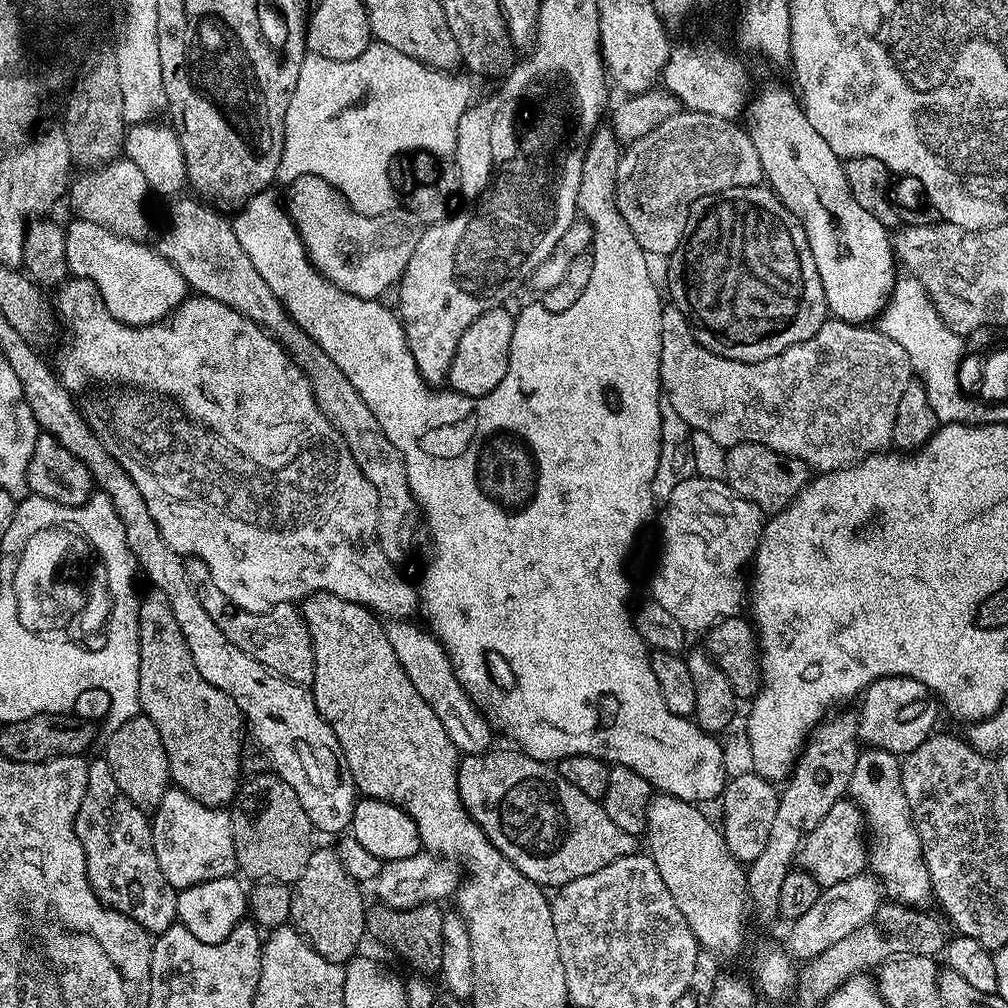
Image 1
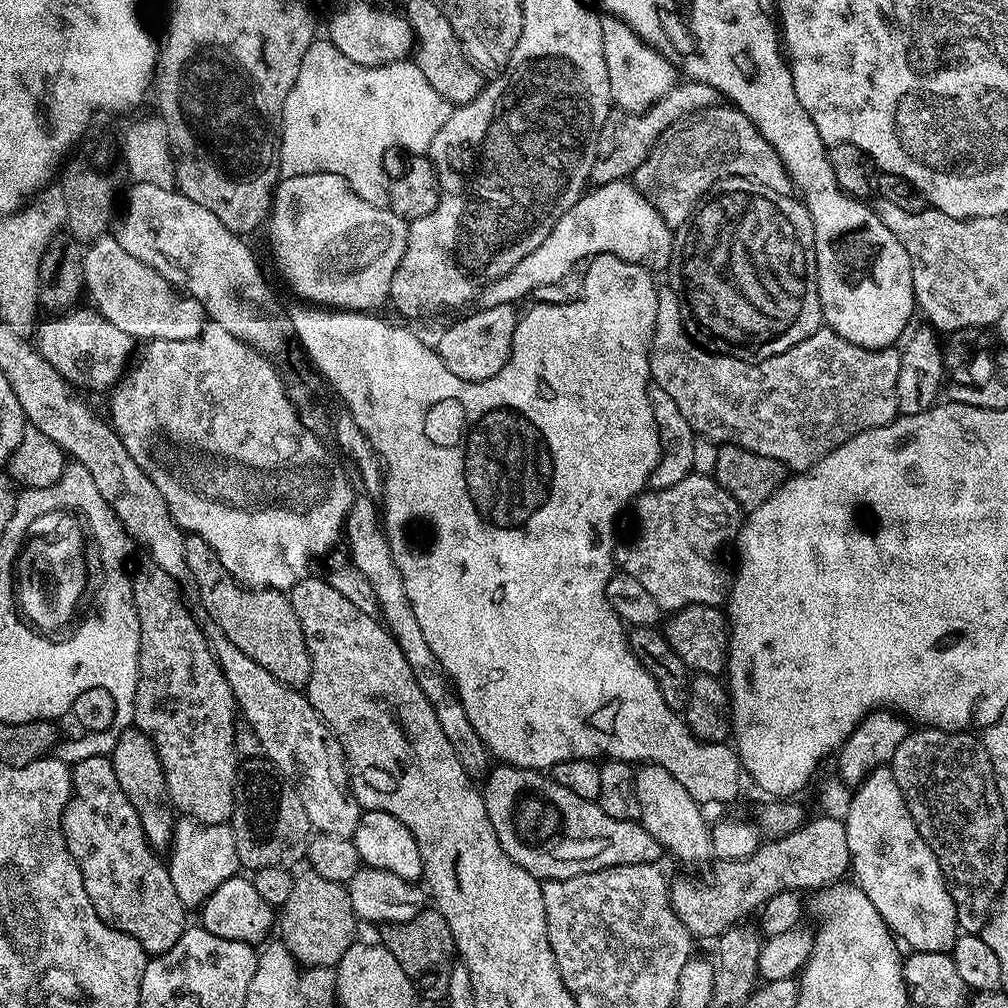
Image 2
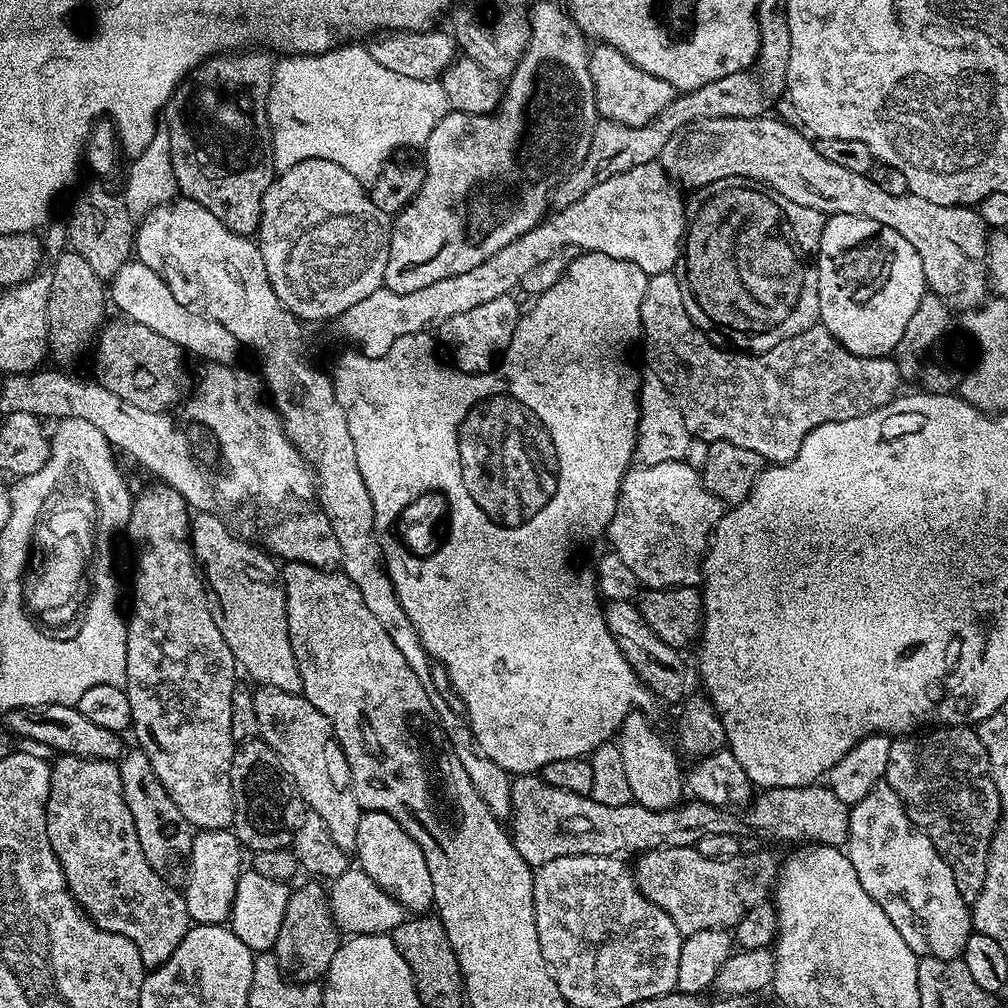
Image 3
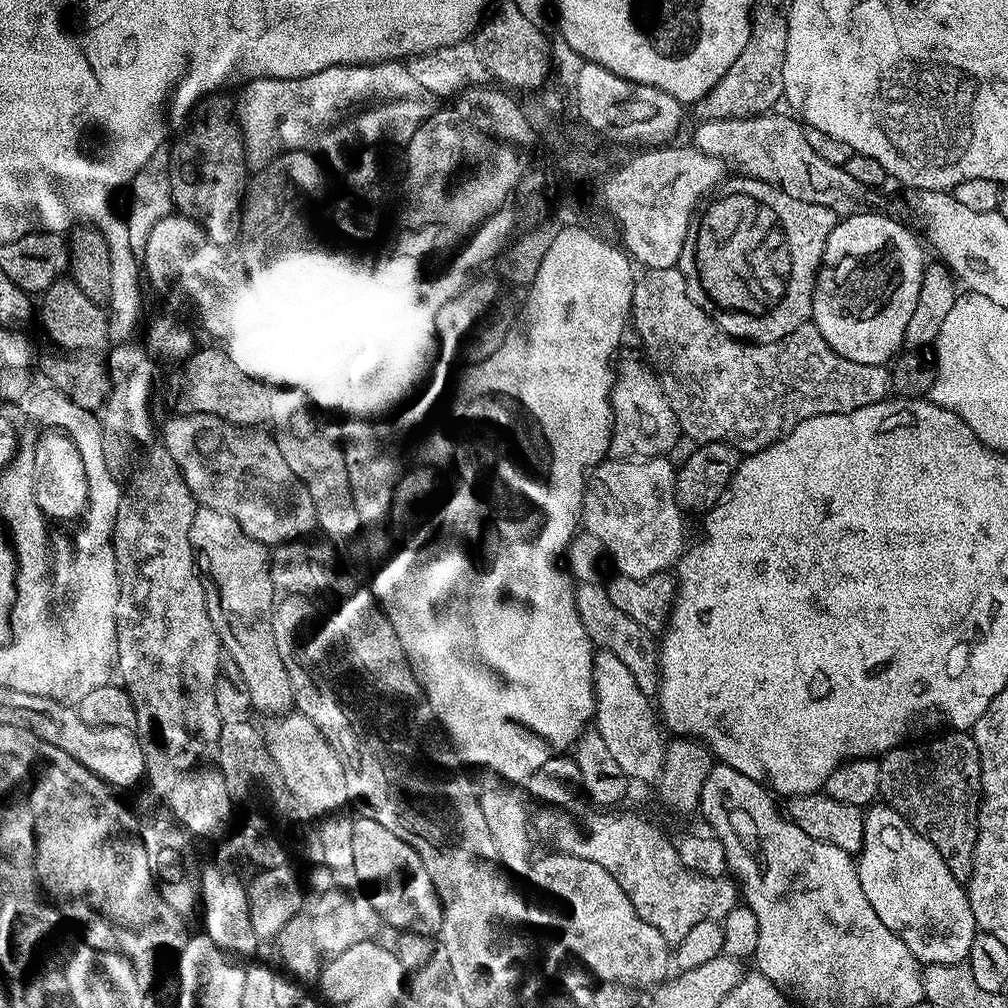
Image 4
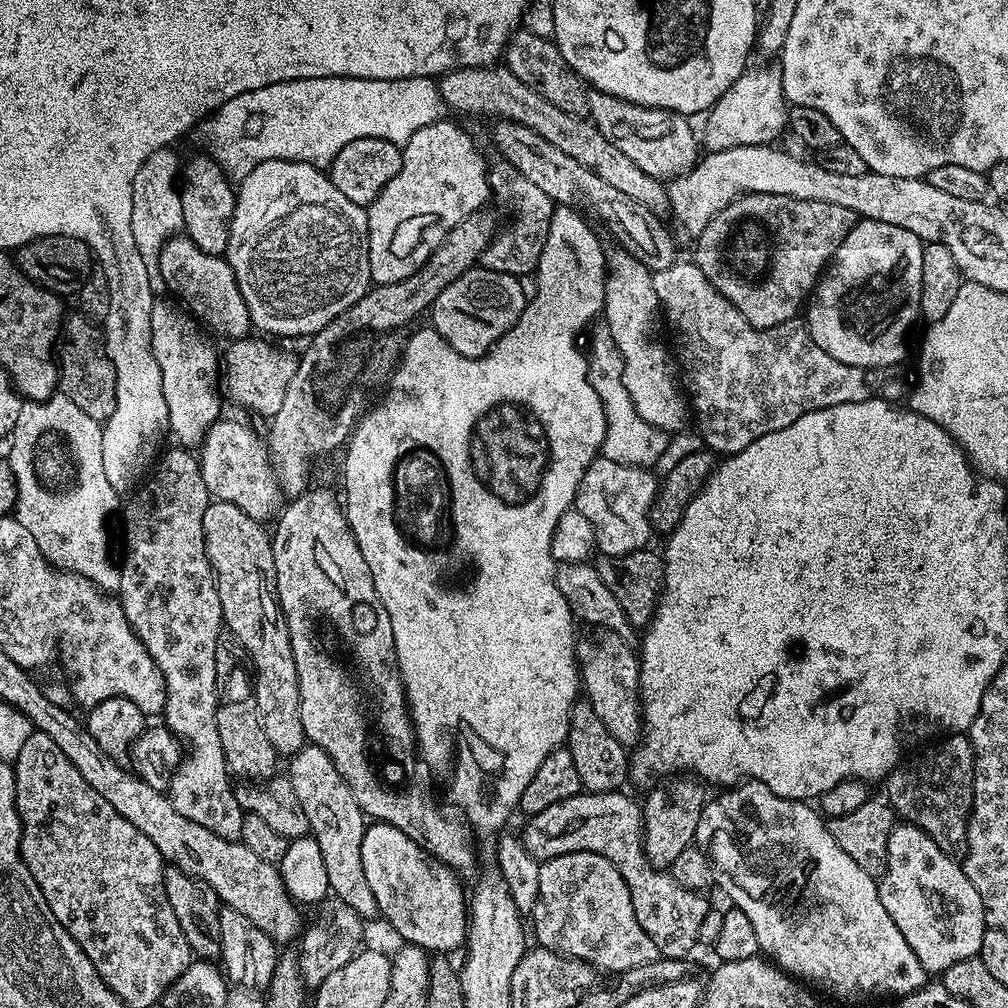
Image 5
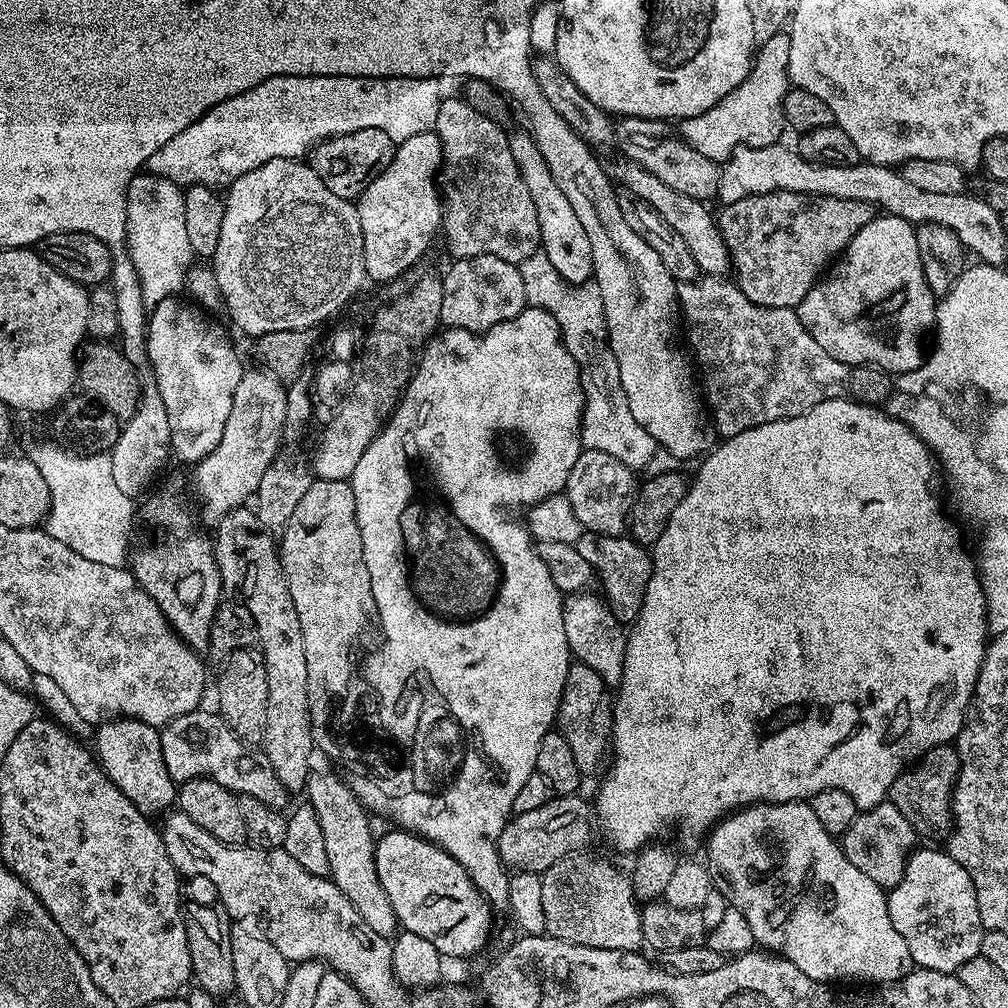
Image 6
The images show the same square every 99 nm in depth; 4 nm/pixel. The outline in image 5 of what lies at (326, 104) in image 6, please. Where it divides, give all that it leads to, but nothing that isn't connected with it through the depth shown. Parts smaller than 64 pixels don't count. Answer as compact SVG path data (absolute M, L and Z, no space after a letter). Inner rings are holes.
M345 76L302 78L301 80L291 80L290 82L278 82L270 86L262 86L262 90L250 90L246 94L238 94L238 98L230 98L230 102L226 102L220 109L207 117L209 148L207 148L207 151L212 159L218 162L218 166L226 173L228 179L233 182L244 180L246 174L250 174L250 170L254 170L254 166L262 166L262 162L270 162L271 160L297 160L298 162L308 162L310 166L321 170L328 170L334 162L335 156L339 154L344 146L354 142L355 139L382 138L403 146L407 140L414 138L414 134L418 134L418 130L422 130L422 126L430 126L434 122L445 119L445 116L446 105L440 93L439 83L427 76L402 78L401 80L367 80L366 78L346 78ZM304 123L312 124L312 156L308 153L300 152L300 124Z

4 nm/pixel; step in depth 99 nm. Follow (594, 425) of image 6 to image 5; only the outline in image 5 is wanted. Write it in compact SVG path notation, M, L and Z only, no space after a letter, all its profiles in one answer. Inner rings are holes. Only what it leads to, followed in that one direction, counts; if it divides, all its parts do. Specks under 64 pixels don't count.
M597 323L592 330L592 349L587 349L586 355L590 386L594 386L594 394L598 394L598 402L602 402L602 410L606 414L603 459L626 466L651 469L658 462L658 458L662 458L662 450L666 450L670 439L669 433L650 426L650 422L646 422L638 414L638 410L634 410L634 402L630 402L630 394L624 385L622 354L607 324Z

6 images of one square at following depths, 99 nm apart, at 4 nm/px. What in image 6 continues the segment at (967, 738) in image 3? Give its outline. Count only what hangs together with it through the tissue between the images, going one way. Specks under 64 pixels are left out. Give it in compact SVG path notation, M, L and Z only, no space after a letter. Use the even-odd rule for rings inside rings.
M937 744L919 760L909 763L888 792L888 800L914 826L921 837L943 841L952 830L952 788L960 773L960 756L952 744Z

